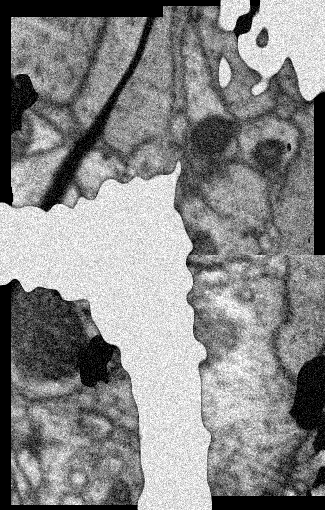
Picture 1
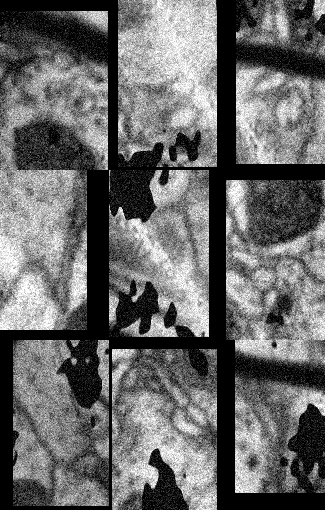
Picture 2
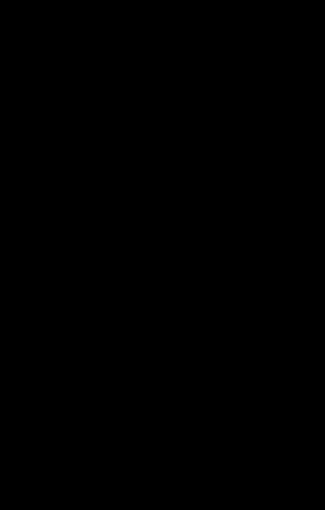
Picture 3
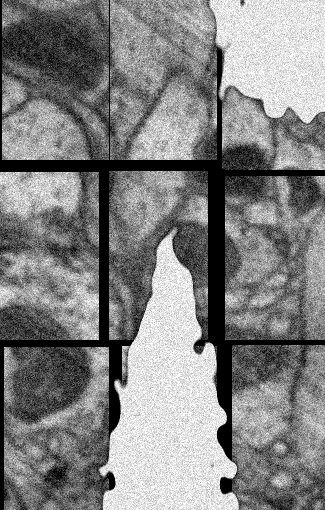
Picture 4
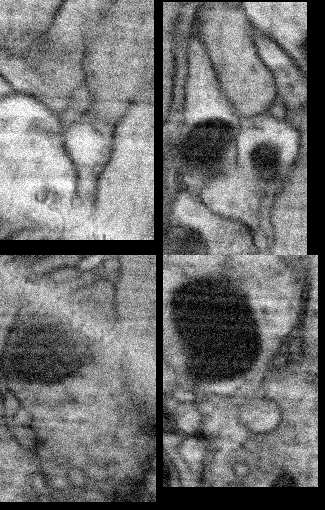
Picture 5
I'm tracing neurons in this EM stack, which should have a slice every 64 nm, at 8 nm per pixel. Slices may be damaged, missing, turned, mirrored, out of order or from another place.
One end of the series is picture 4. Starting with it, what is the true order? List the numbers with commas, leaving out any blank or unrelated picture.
4, 2, 5, 1

